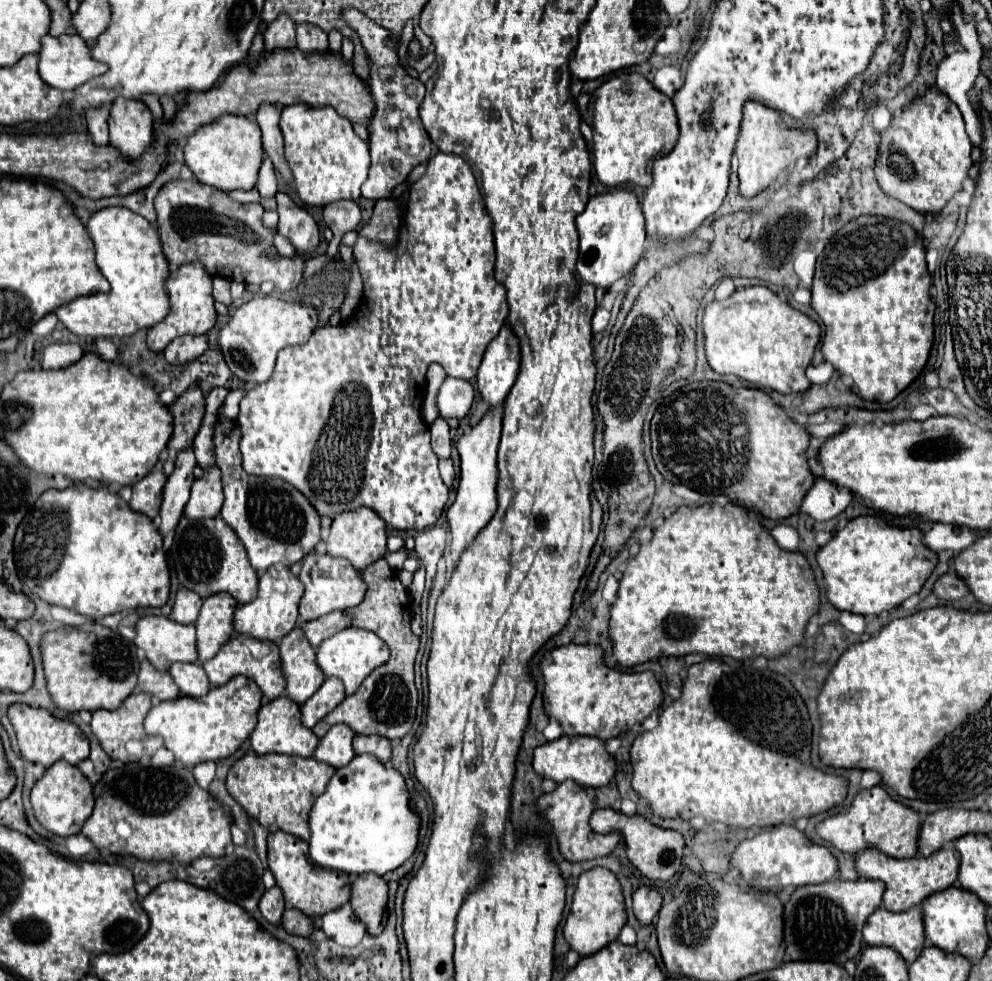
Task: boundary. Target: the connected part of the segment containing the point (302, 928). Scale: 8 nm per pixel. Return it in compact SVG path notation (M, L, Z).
M286 910L284 916L282 916L282 926L290 932L290 934L296 934L296 936L310 936L312 930L314 930L314 924L312 924L312 918L310 916L304 916L300 910Z

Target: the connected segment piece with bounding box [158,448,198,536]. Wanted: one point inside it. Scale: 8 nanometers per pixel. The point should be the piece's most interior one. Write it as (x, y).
(177, 490)

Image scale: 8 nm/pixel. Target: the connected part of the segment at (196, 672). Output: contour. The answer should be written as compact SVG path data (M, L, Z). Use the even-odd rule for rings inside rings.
M176 662L176 664L172 664L170 674L172 674L174 682L178 684L178 688L180 688L180 692L184 696L202 698L210 690L208 676L206 676L204 668L198 666L198 664L182 664L182 662Z

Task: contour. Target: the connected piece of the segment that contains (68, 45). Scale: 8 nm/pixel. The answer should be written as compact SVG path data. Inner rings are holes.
M44 36L42 50L40 50L40 66L38 68L40 68L40 78L48 86L58 88L58 90L66 90L66 92L82 86L90 78L102 76L108 70L106 64L92 58L88 44L80 36L58 36L58 38Z

